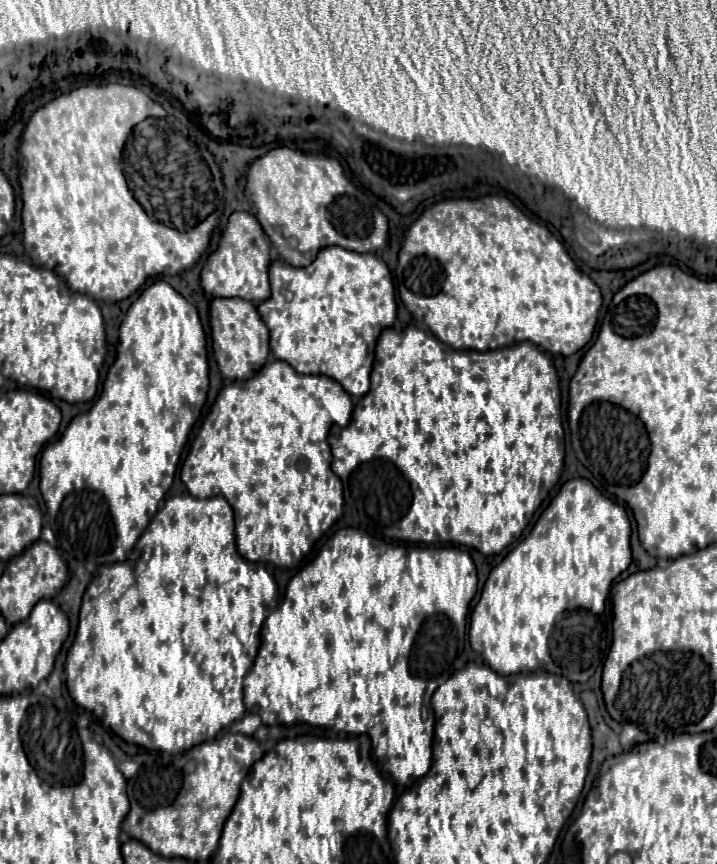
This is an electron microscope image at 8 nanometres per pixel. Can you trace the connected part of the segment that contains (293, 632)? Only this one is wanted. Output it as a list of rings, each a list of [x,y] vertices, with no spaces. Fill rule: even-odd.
[[[340,528],[336,530],[316,552],[316,556],[298,570],[288,586],[284,600],[280,606],[264,620],[260,630],[260,648],[254,658],[254,666],[244,676],[244,706],[248,712],[258,714],[264,724],[278,724],[278,714],[282,724],[294,724],[294,722],[308,722],[312,726],[326,726],[336,732],[344,734],[368,734],[372,740],[374,754],[382,766],[384,772],[388,772],[400,786],[408,788],[414,784],[414,780],[422,778],[430,766],[432,766],[432,732],[434,732],[434,712],[430,708],[430,698],[434,690],[446,682],[458,668],[456,660],[460,658],[466,642],[466,614],[470,600],[476,594],[476,566],[472,564],[472,558],[462,548],[436,548],[436,546],[412,546],[412,544],[398,544],[388,540],[378,540],[358,528]]]

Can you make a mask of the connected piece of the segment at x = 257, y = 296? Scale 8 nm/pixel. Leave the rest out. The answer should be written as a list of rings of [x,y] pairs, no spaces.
[[[232,212],[220,236],[218,248],[208,256],[202,268],[200,284],[204,292],[210,296],[218,298],[238,296],[254,304],[260,304],[270,296],[268,264],[270,264],[270,240],[262,232],[258,220],[248,212]]]

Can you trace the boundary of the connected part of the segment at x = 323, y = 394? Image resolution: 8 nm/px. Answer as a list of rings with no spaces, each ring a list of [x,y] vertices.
[[[282,360],[266,362],[252,378],[224,386],[206,414],[180,478],[196,498],[224,496],[236,516],[236,546],[250,562],[272,562],[282,568],[302,564],[316,540],[342,516],[342,482],[332,472],[332,452],[326,442],[330,428],[346,426],[352,416],[350,394],[328,376],[298,374]]]

